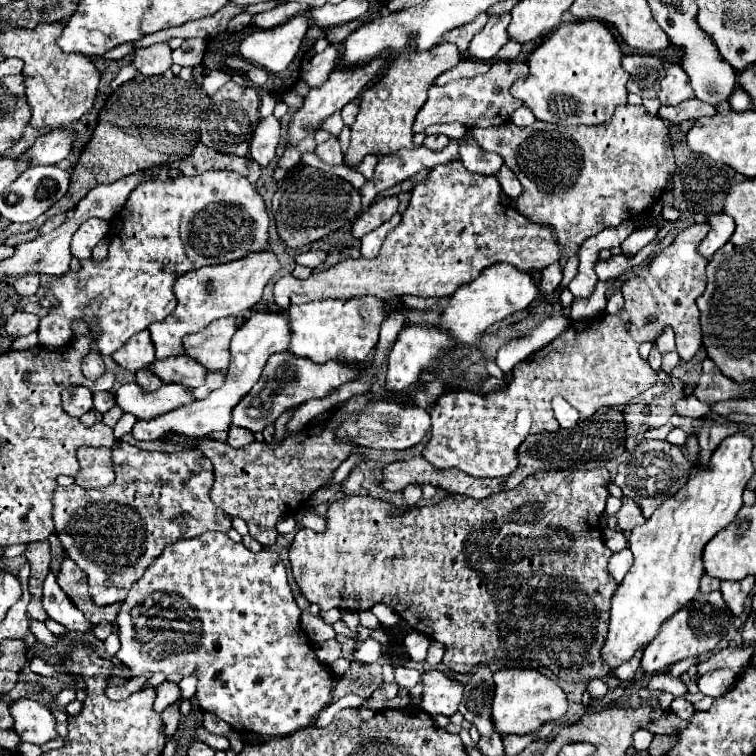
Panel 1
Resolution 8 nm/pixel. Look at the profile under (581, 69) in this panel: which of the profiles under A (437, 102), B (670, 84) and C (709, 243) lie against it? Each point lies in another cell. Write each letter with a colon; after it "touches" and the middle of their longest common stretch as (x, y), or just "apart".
A: touches (515, 81)
B: apart
C: apart

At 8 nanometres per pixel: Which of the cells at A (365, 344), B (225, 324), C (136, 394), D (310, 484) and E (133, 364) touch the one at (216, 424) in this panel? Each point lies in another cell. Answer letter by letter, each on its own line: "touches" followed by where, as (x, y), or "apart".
A: touches (289, 329)
B: touches (228, 350)
C: touches (165, 412)
D: touches (200, 437)
E: apart

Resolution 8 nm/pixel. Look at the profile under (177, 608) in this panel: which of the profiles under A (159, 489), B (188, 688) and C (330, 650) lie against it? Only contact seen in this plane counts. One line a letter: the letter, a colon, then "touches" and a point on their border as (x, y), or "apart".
A: touches (163, 549)
B: touches (196, 683)
C: touches (319, 658)

